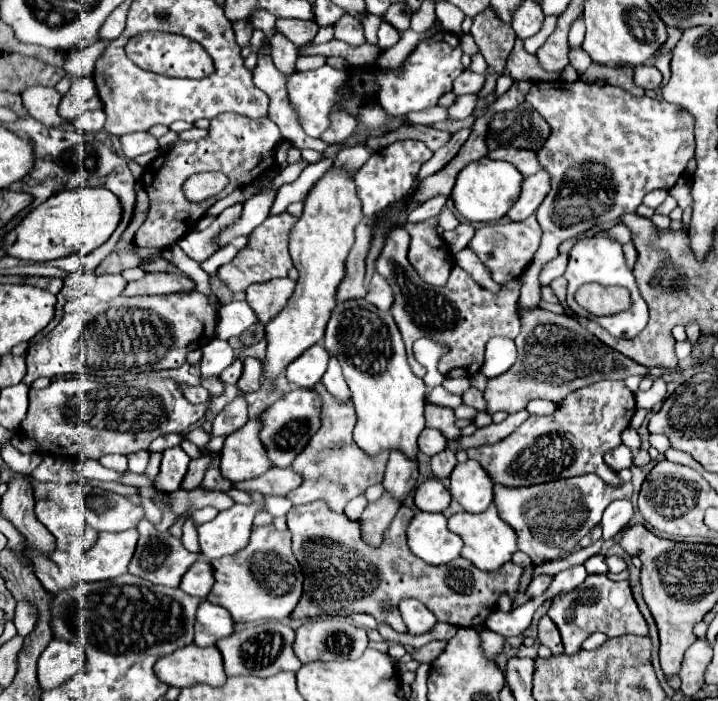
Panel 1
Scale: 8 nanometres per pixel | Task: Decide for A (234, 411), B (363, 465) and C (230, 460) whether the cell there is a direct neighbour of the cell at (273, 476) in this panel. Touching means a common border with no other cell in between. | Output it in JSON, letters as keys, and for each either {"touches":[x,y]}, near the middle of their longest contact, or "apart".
{"A":"apart","B":{"touches":[299,483]},"C":{"touches":[253,478]}}

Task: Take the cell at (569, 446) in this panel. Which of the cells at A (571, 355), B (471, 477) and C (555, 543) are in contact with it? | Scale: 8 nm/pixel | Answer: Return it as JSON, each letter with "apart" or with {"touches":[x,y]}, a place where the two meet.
{"A":{"touches":[588,385]},"B":{"touches":[483,467]},"C":{"touches":[561,478]}}

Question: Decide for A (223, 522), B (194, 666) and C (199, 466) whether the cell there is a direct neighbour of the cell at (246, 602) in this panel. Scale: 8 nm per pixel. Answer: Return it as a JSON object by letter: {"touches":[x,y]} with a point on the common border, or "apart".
{"A":{"touches":[238,550]},"B":"apart","C":"apart"}

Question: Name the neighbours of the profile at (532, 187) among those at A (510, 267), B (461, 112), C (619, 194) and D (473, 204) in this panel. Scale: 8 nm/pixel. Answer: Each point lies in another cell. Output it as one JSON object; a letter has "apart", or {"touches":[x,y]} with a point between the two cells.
{"A":{"touches":[526,218]},"B":"apart","C":{"touches":[550,188]},"D":{"touches":[518,198]}}

